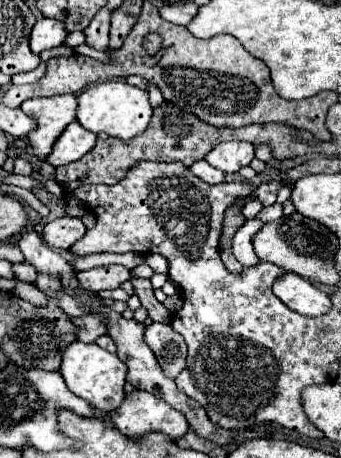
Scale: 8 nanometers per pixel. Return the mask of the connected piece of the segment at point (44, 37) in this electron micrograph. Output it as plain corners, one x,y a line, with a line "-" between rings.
42,18
34,24
30,34
30,48
34,54
40,54
42,50
50,50
60,46
66,40
68,32
62,22
52,18

